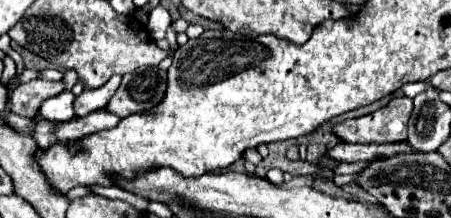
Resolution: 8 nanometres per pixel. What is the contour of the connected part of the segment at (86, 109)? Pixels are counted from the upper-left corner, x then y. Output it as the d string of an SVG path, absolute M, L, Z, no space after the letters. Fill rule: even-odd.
M114 74L104 86L100 86L100 88L96 88L96 90L84 90L84 92L76 98L76 102L74 102L76 116L86 116L86 114L90 114L90 112L94 112L94 110L104 108L104 106L110 102L112 94L118 90L120 80L122 80L122 76L116 76L116 74Z

